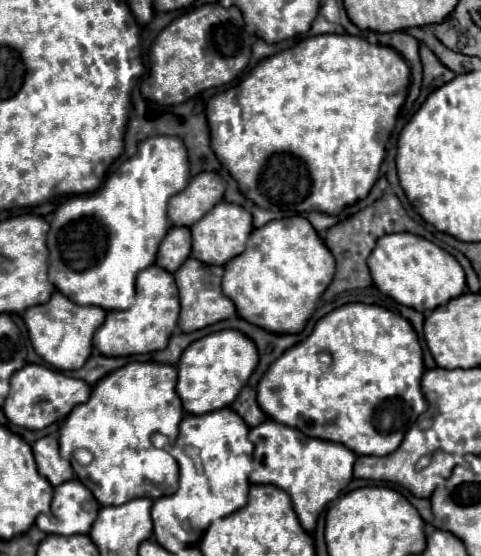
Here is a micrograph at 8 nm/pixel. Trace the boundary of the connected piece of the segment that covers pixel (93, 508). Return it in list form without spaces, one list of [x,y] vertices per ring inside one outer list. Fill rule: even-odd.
[[[71,479],[55,487],[51,517],[39,515],[35,523],[41,531],[53,535],[89,533],[97,511],[99,503],[93,493],[79,479]]]

